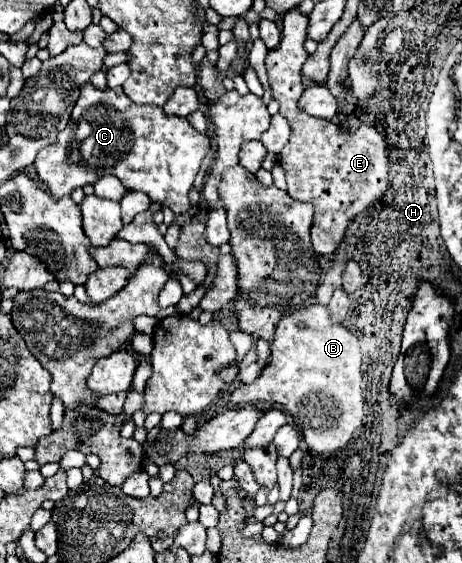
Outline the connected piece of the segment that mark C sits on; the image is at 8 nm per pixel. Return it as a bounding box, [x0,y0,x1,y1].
[33,83,209,215]

